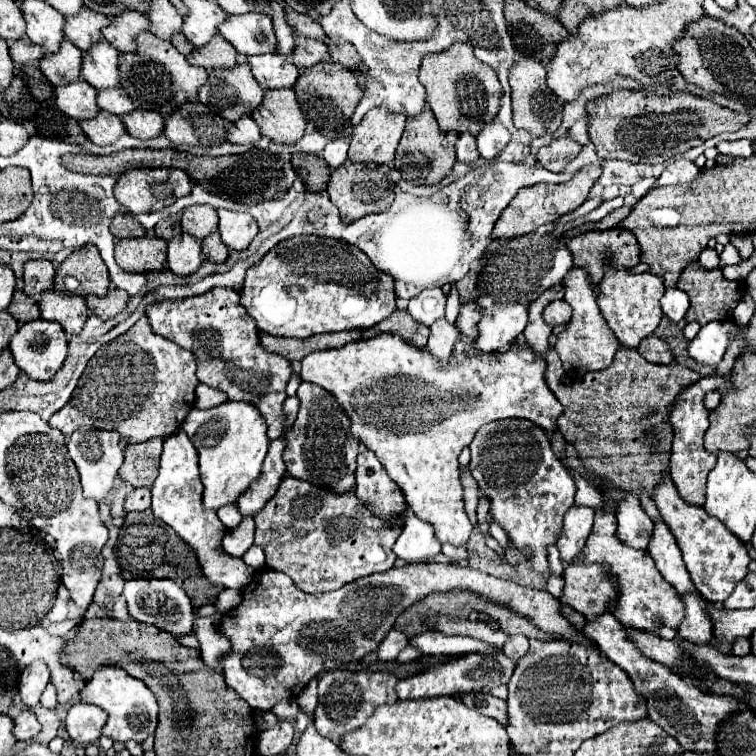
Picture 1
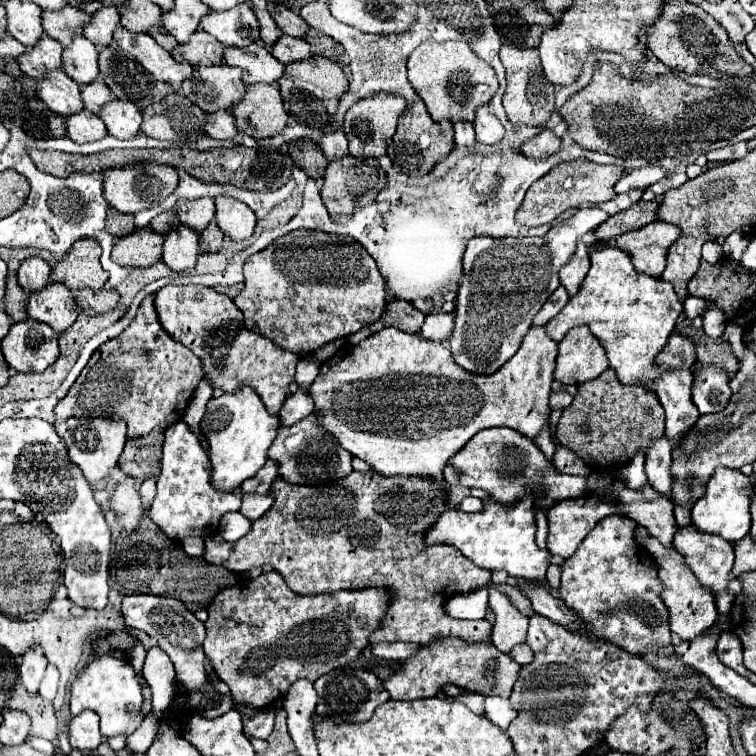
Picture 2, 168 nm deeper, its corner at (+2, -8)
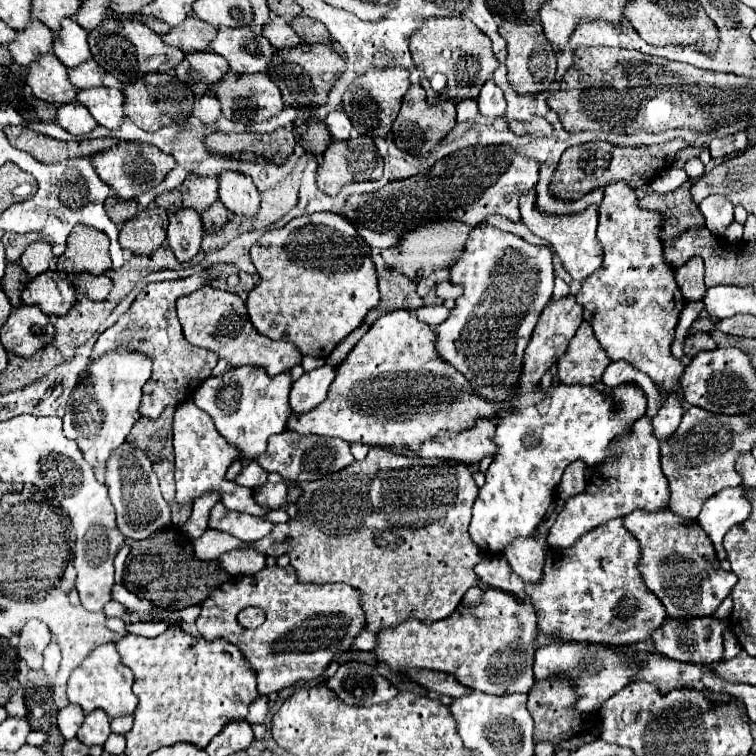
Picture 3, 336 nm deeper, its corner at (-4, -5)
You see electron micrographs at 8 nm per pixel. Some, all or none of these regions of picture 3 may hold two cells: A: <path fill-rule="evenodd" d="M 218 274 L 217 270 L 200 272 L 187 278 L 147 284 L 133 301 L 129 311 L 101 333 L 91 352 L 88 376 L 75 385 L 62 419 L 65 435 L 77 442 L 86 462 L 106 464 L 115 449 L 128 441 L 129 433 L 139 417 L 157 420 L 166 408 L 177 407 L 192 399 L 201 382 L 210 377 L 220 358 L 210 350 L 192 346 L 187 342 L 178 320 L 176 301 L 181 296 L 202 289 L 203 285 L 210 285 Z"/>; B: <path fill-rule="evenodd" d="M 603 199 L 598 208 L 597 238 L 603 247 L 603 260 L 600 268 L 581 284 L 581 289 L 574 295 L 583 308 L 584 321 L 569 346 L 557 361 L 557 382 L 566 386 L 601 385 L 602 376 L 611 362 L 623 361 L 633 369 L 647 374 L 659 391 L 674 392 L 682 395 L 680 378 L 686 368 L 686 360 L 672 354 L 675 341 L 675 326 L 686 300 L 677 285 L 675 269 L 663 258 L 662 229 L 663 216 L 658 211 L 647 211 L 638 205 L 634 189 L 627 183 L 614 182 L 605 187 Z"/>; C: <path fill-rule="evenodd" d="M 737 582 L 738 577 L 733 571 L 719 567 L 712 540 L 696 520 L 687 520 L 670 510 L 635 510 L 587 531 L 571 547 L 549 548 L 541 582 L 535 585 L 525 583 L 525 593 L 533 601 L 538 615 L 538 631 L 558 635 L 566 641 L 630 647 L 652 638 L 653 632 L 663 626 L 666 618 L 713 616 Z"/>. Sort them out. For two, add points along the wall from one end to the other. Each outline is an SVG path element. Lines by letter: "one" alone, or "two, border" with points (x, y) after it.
A: two, border (89, 365), (103, 353), (121, 348), (148, 357), (151, 373), (141, 388), (140, 416)
B: two, border (584, 321), (590, 325), (594, 337), (612, 361)
C: two, border (624, 517), (623, 524), (639, 544), (637, 567), (640, 576), (662, 603), (668, 617)

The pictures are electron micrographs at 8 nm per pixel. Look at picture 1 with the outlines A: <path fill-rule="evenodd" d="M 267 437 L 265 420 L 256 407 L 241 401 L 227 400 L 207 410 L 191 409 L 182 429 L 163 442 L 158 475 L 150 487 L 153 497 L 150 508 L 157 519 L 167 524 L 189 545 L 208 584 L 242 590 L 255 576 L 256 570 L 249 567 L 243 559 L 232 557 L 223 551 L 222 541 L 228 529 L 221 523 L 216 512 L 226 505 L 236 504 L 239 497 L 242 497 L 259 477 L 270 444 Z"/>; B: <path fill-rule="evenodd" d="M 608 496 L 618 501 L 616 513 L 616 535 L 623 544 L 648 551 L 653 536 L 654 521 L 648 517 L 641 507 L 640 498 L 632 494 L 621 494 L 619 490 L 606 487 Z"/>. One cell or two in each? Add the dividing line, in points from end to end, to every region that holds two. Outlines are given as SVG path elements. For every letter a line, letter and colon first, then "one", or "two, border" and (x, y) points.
A: two, border (182, 427), (197, 453), (199, 478), (203, 486), (201, 504), (206, 509), (215, 512)
B: one

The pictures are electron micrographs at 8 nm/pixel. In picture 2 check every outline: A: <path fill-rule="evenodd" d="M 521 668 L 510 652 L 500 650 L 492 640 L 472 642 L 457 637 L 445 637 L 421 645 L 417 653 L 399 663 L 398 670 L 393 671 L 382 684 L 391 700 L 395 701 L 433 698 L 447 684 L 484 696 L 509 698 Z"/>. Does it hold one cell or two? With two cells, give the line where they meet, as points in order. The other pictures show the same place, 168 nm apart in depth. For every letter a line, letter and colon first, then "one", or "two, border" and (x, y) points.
A: one

